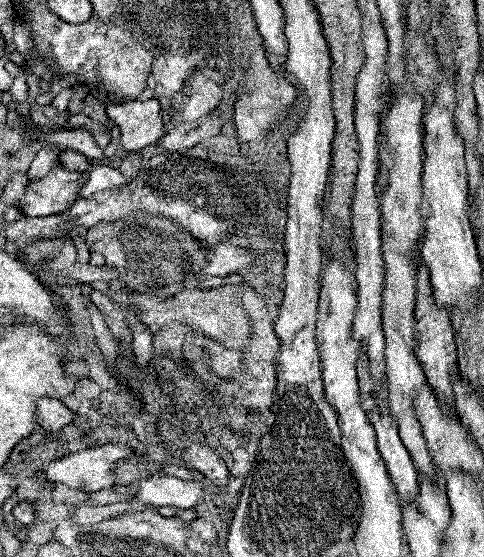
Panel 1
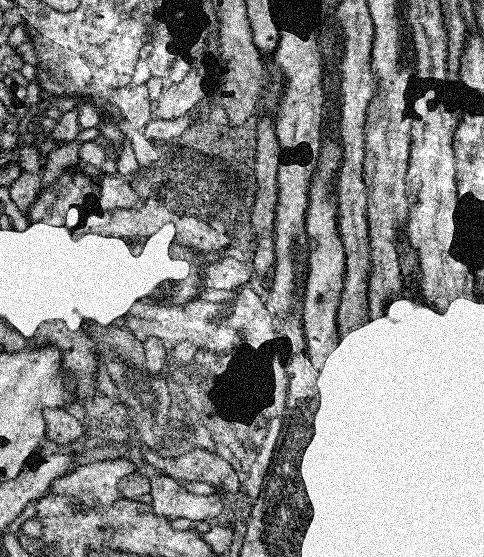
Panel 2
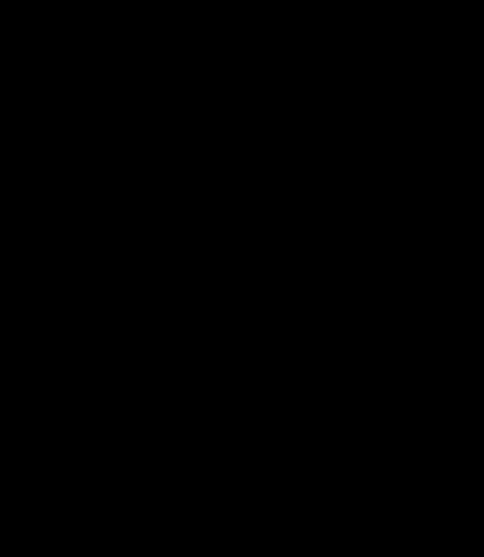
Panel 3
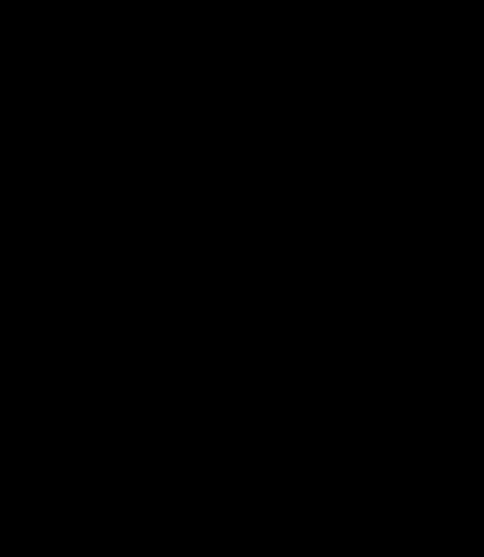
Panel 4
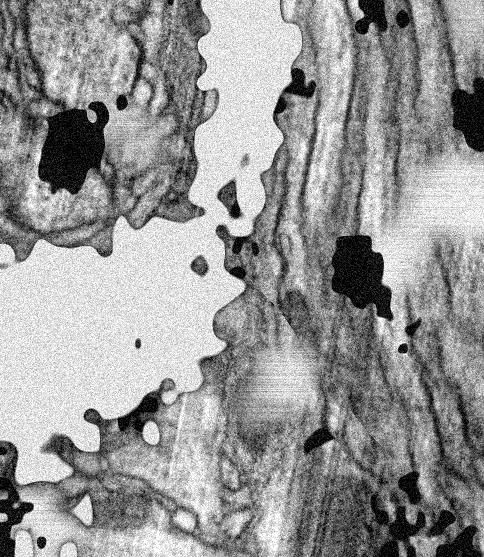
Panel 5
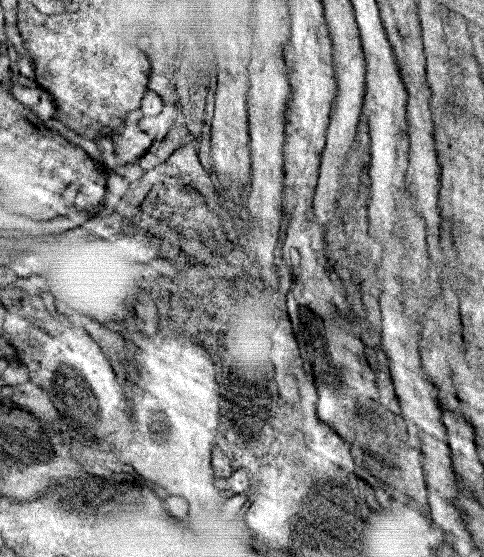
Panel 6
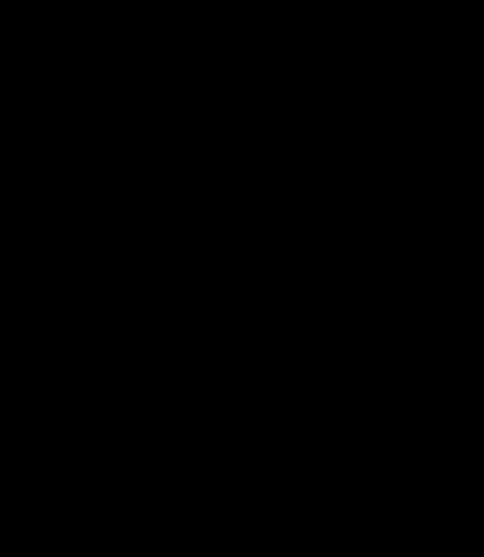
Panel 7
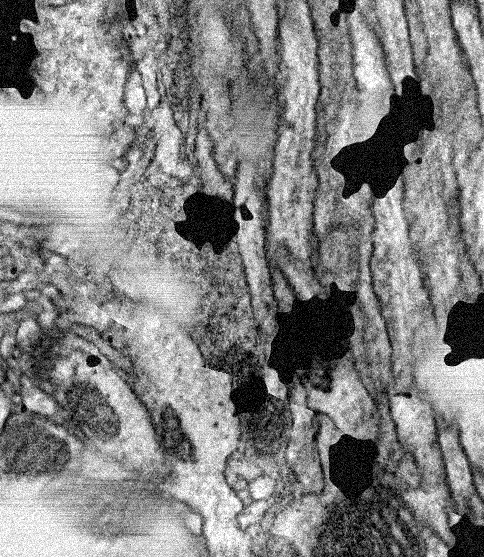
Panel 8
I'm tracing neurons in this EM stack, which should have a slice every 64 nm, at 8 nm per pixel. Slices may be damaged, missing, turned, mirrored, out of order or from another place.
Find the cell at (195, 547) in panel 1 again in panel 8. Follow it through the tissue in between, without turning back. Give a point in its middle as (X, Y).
(250, 516)

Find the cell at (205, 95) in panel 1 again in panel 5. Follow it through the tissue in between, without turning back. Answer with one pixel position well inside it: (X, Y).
(166, 126)

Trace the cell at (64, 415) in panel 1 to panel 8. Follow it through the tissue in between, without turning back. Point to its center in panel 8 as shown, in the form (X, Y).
(34, 399)

